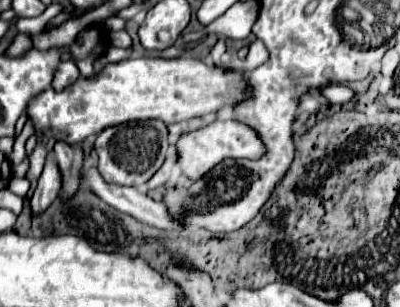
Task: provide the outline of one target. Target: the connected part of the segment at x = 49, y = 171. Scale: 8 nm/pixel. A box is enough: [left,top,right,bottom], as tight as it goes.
[30,154,60,216]

